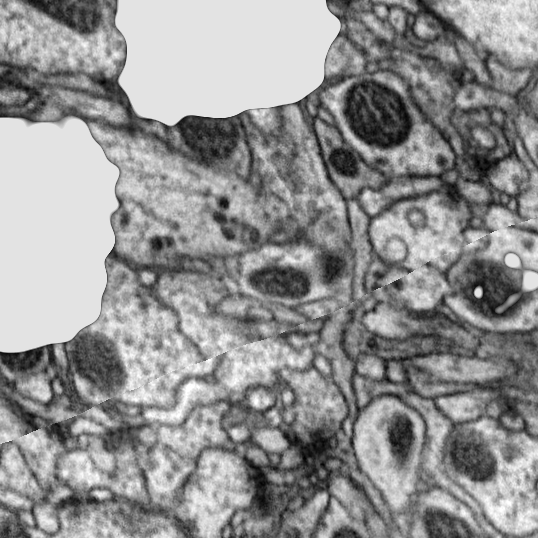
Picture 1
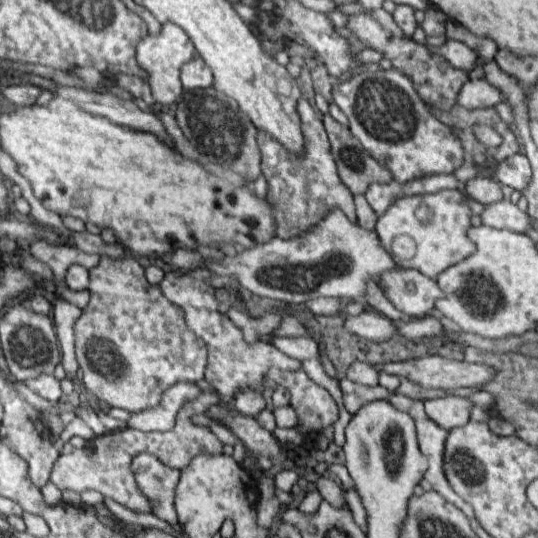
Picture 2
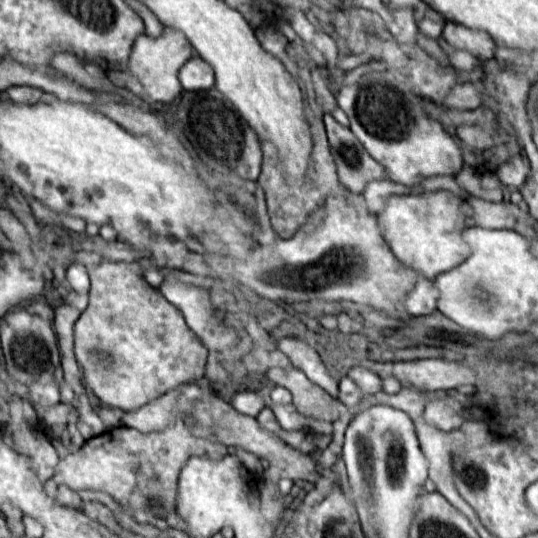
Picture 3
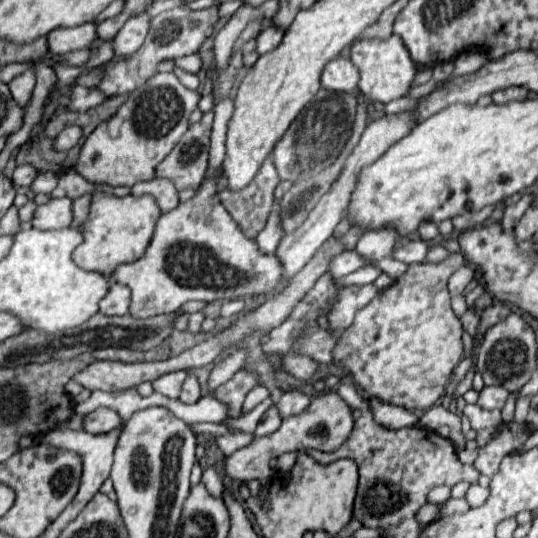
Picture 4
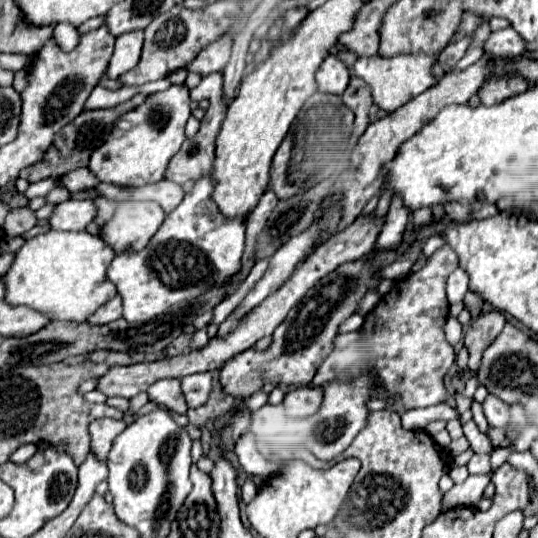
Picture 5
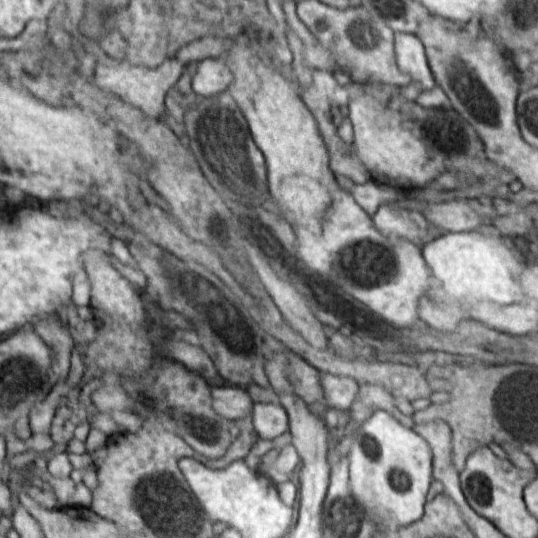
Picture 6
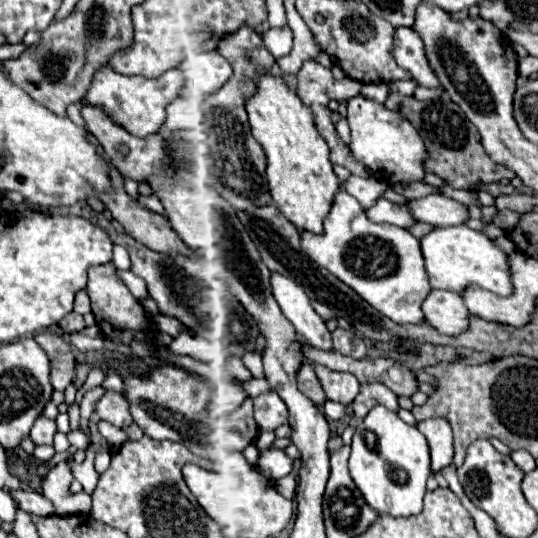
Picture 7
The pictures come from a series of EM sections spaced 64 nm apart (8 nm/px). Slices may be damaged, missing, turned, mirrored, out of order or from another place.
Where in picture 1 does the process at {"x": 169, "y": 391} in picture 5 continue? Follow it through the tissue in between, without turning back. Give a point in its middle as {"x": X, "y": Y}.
{"x": 373, "y": 367}

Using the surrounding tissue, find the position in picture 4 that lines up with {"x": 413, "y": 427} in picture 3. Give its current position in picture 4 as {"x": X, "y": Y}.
{"x": 124, "y": 427}

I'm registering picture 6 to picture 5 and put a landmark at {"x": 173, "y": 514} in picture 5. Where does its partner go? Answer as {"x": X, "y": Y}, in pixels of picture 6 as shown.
{"x": 364, "y": 514}

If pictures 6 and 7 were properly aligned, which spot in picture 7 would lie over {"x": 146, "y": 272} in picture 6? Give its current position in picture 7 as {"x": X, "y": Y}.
{"x": 147, "y": 279}

